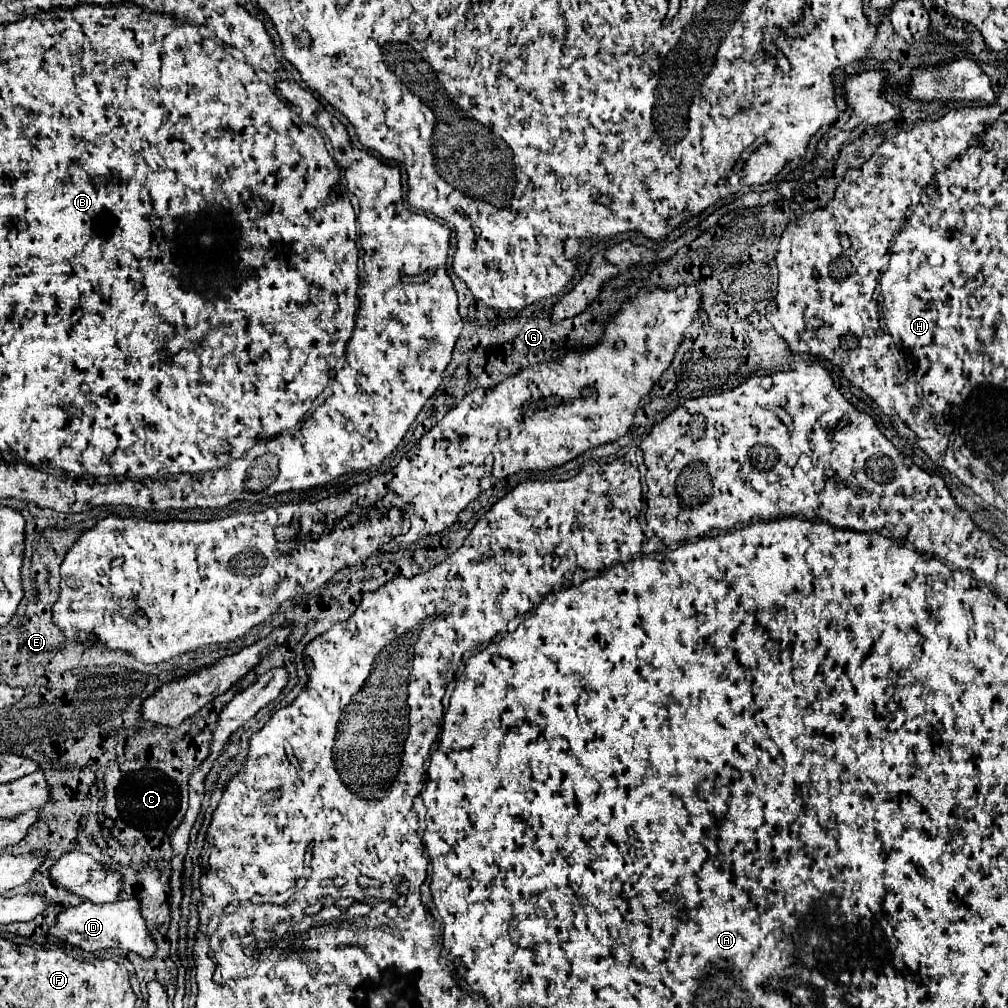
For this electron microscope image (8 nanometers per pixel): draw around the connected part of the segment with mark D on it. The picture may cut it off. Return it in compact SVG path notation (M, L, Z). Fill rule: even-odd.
M136 899L114 901L114 903L104 903L104 905L84 901L82 905L68 907L66 911L56 915L56 921L48 929L46 935L58 937L62 941L68 941L88 951L98 951L104 947L120 947L124 951L134 951L142 957L150 957L156 951L152 937L146 933L146 923L140 915L140 903Z

